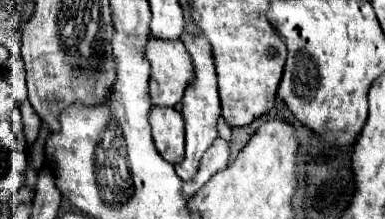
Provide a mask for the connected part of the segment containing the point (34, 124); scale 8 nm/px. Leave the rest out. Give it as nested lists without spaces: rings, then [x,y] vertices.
[[[23,101],[21,105],[21,115],[23,115],[23,125],[25,125],[25,133],[27,133],[27,145],[29,149],[33,147],[33,143],[39,137],[39,127],[41,127],[41,119],[35,113],[35,109],[31,107],[29,101]]]

